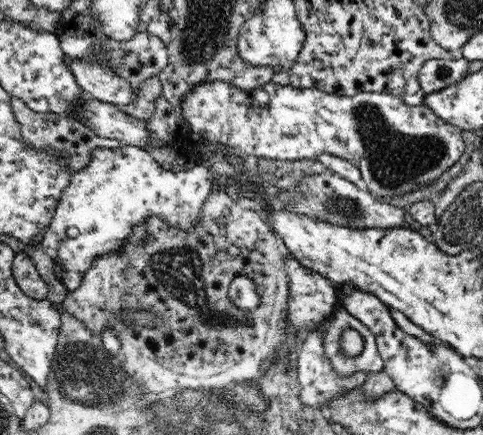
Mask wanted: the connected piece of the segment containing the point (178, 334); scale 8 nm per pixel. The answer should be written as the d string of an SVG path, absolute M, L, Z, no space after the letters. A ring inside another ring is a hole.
M214 192L204 202L197 224L187 230L180 230L154 216L138 222L131 231L121 243L121 252L100 254L95 259L77 289L68 292L62 309L96 334L101 335L106 328L118 332L121 368L140 384L150 400L164 391L172 397L184 389L208 391L215 387L220 390L236 381L257 378L266 359L280 347L286 334L290 295L284 255L278 250L278 239L263 216L254 208L250 210L238 206L226 193ZM240 275L247 275L255 283L259 295L259 306L255 310L236 308L229 298L230 284ZM138 308L160 313L162 326L152 331L150 328L140 330L137 325L125 327L119 311Z

